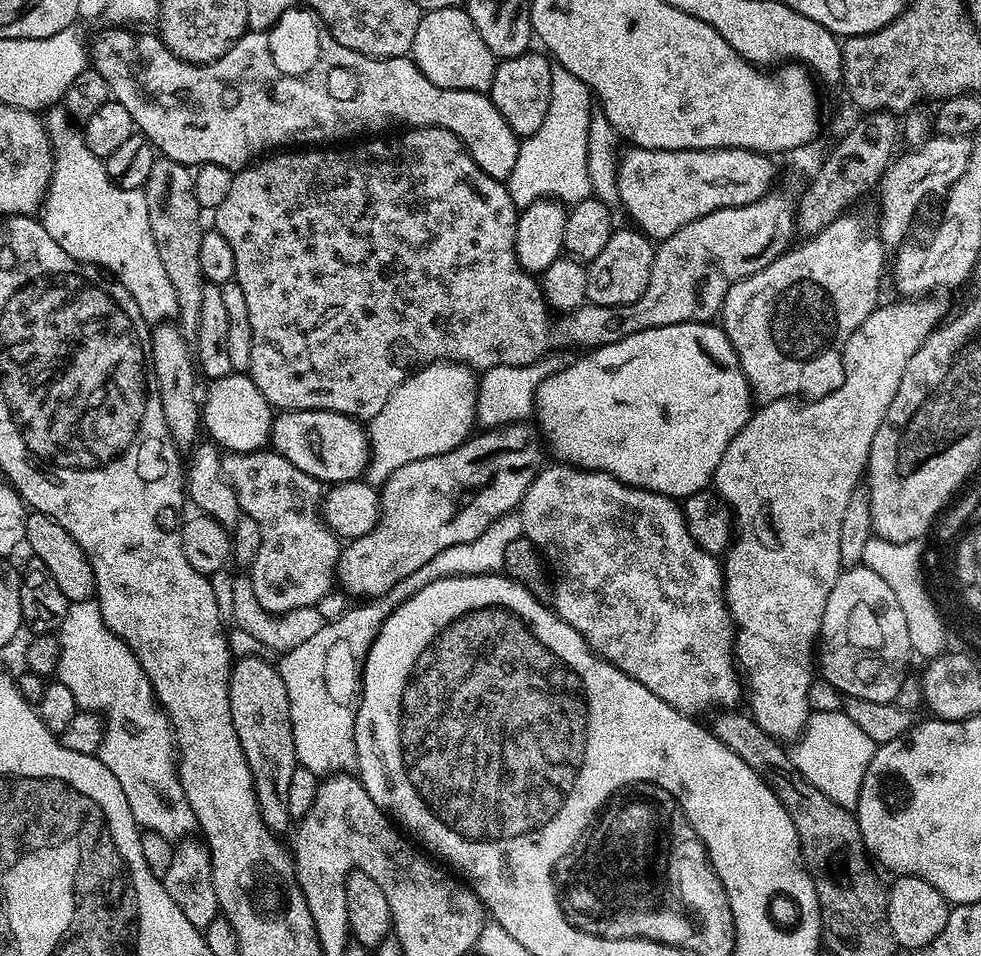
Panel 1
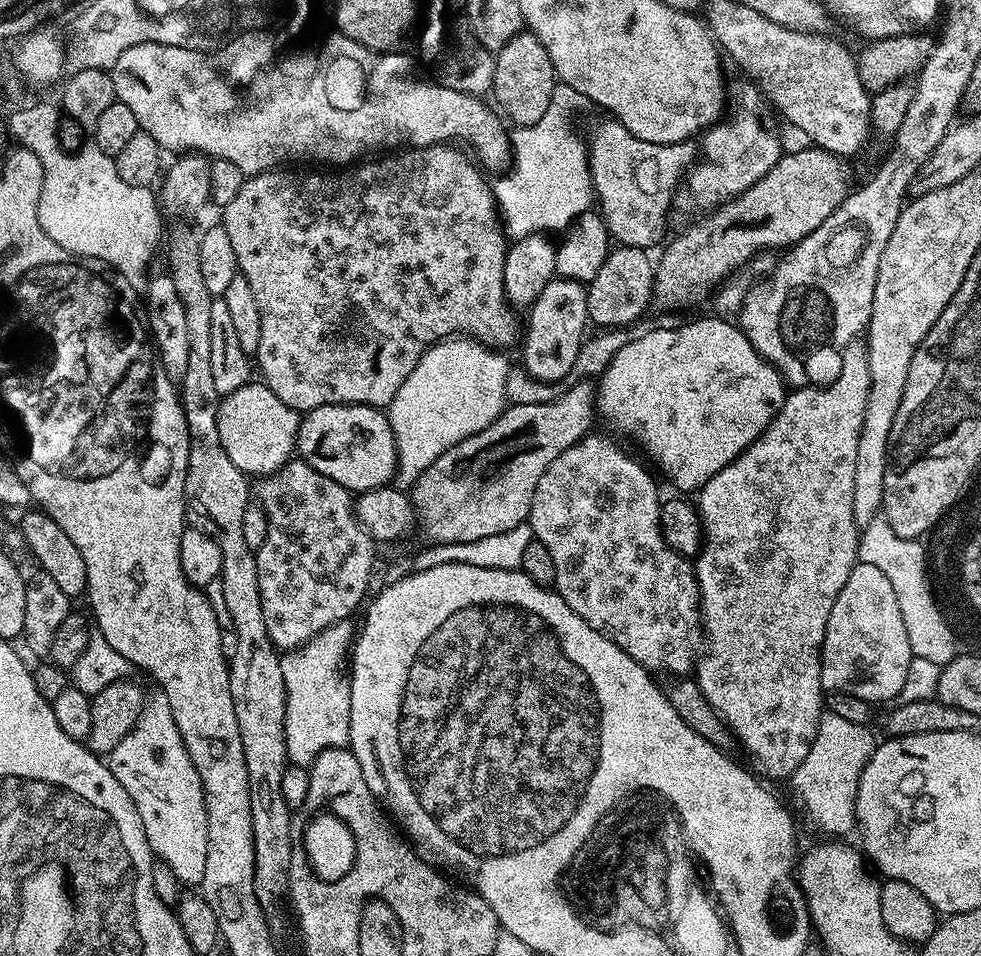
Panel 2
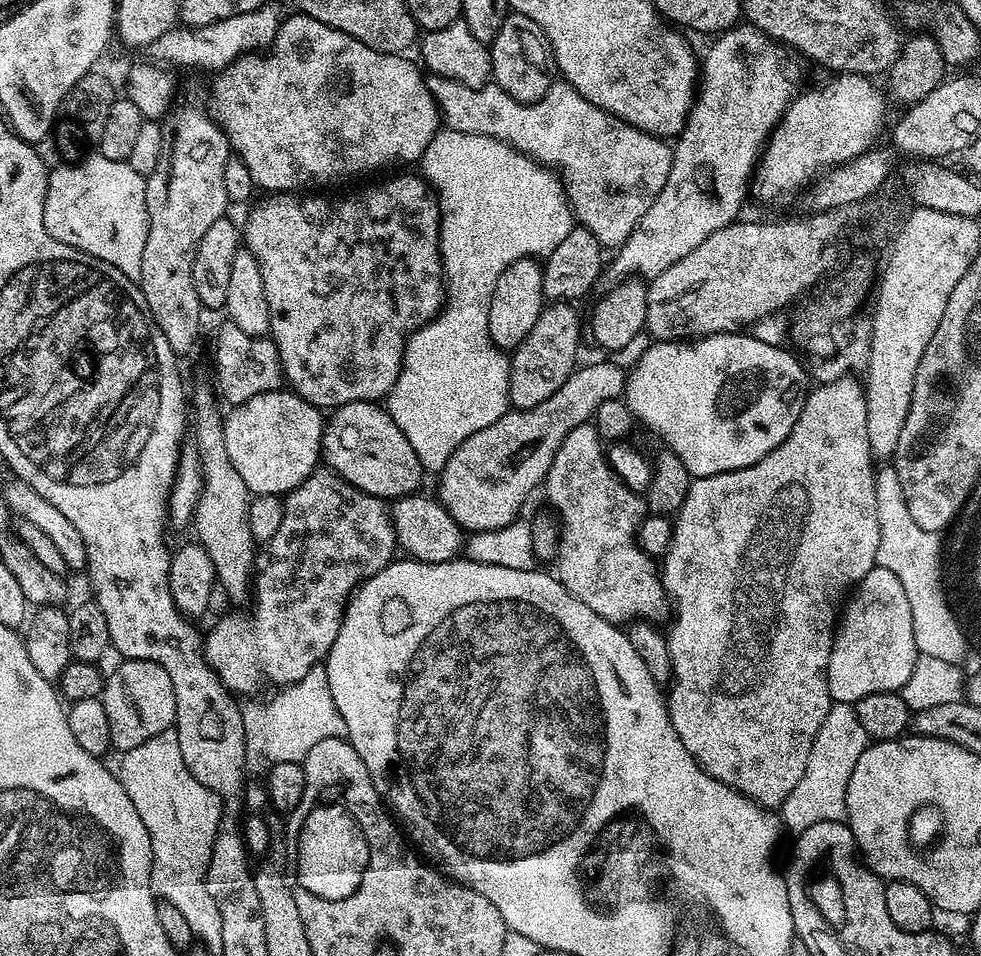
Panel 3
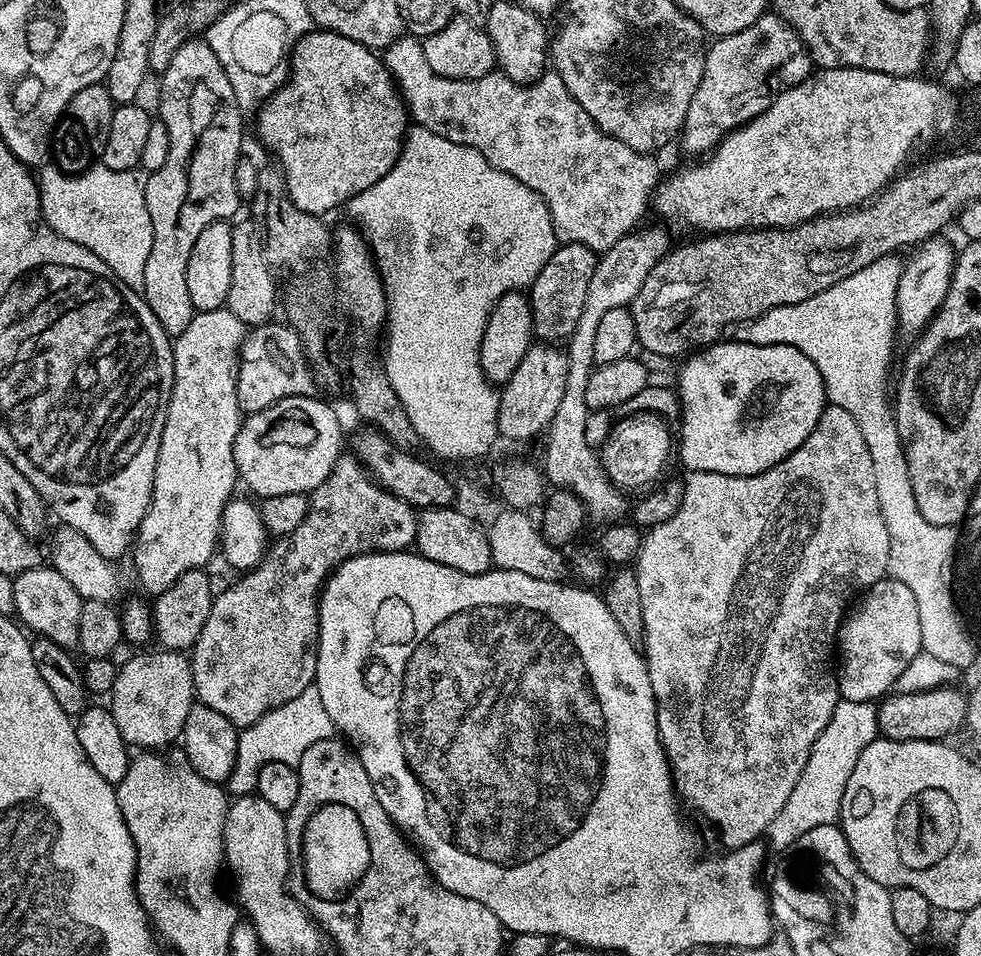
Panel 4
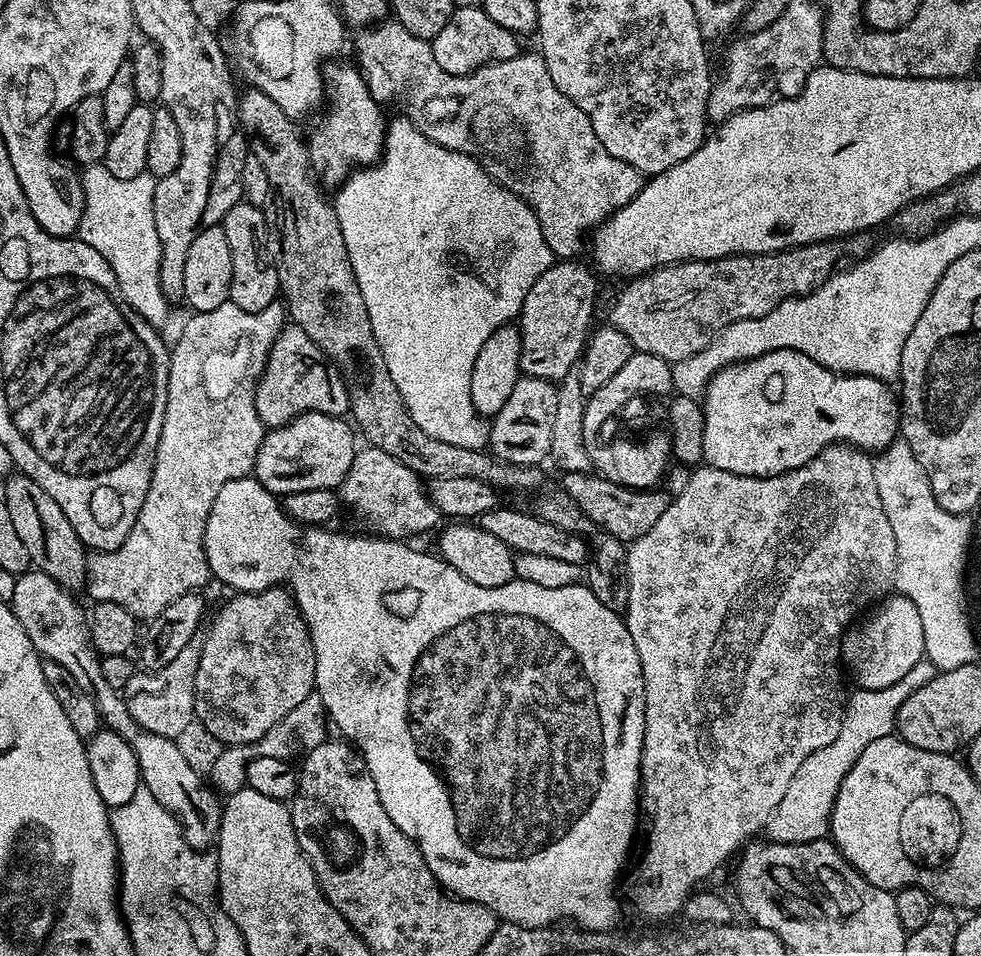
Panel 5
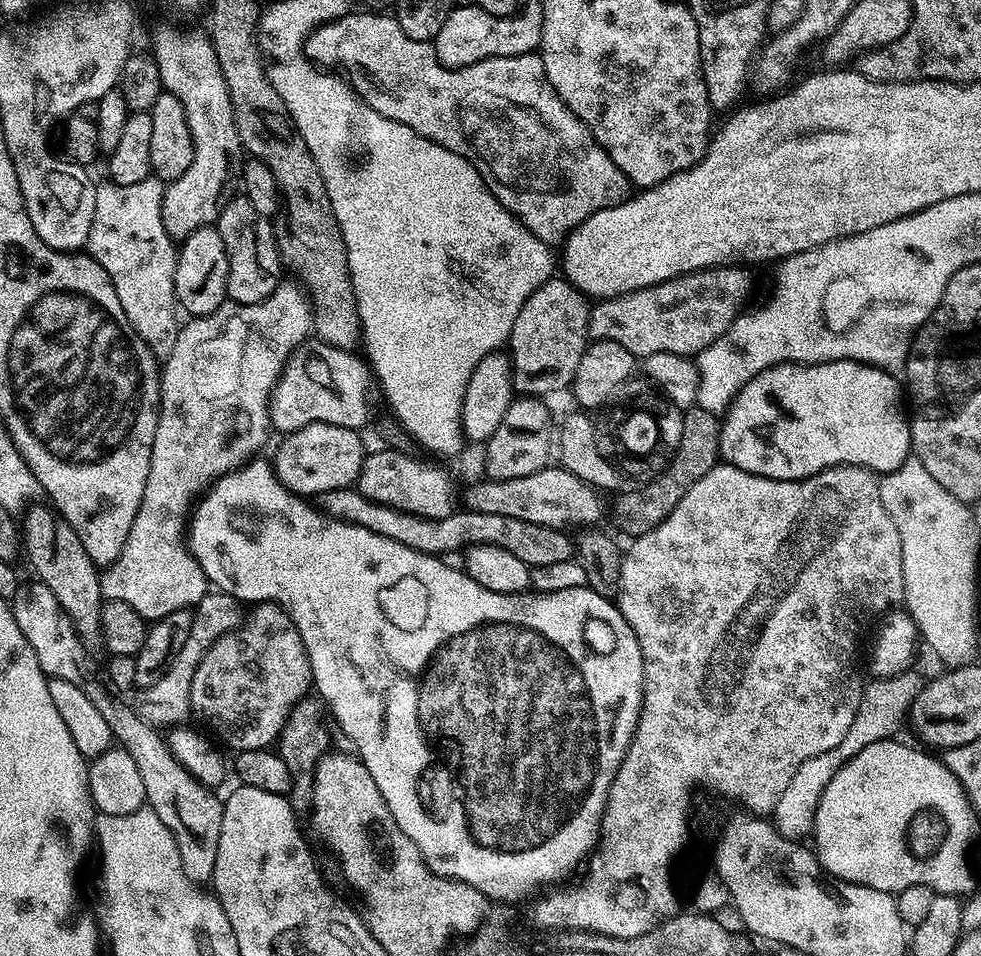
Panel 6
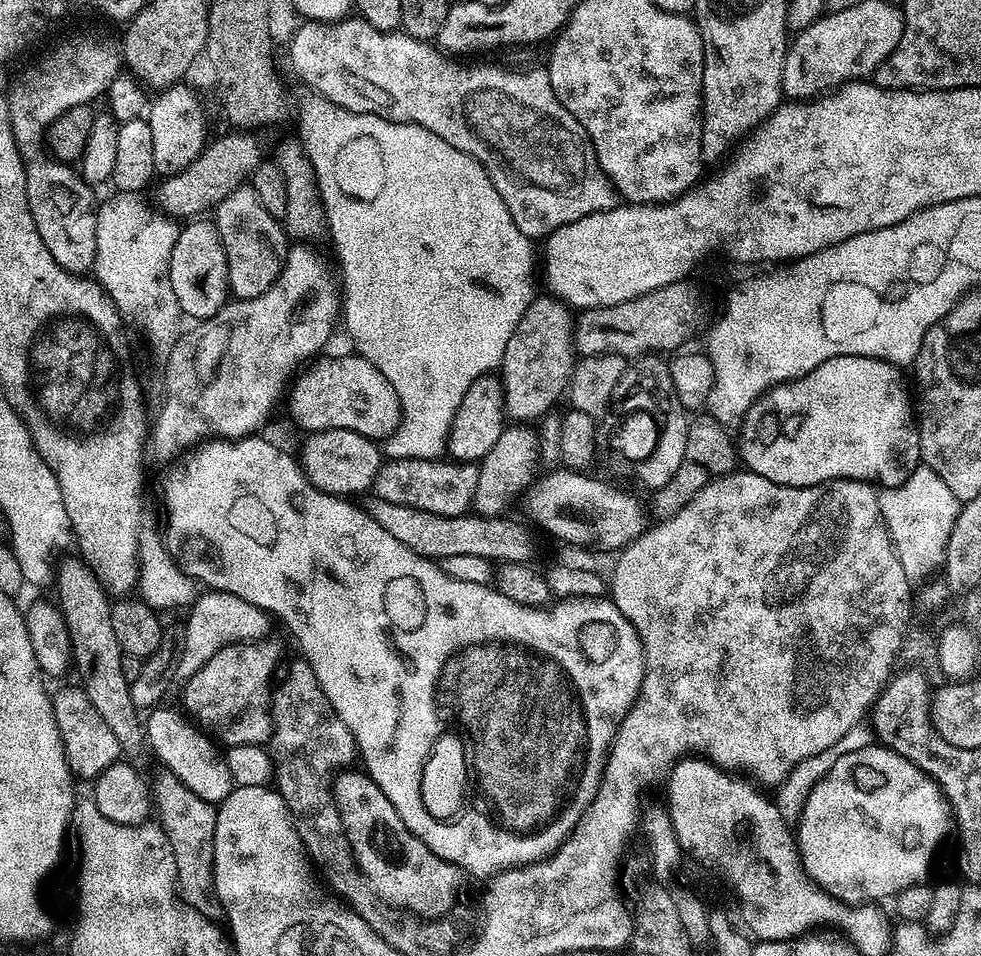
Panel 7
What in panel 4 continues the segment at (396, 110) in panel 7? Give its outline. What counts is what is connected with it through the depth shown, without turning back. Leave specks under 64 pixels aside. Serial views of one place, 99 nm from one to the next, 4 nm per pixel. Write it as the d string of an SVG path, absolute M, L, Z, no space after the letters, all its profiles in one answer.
M405 34L400 39L395 40L383 53L382 59L384 65L388 68L388 73L395 80L396 87L400 89L400 94L403 96L405 104L408 105L409 117L419 127L426 130L434 130L438 134L442 134L442 138L450 138L450 142L458 142L462 146L470 146L474 150L478 150L478 154L482 154L482 158L486 158L486 162L490 162L490 166L494 166L506 174L510 174L514 178L518 178L526 186L530 186L532 190L542 197L550 210L557 241L566 244L581 244L582 246L586 246L591 252L602 254L610 246L614 246L614 242L618 242L622 237L633 231L641 223L639 220L643 218L644 211L649 211L653 195L656 191L656 185L662 179L659 166L652 161L653 157L649 153L639 152L630 146L626 146L626 142L616 140L612 136L606 136L603 130L592 121L590 114L582 106L578 106L578 102L570 94L570 90L566 90L562 78L556 71L545 71L544 75L539 76L533 84L514 82L509 76L504 75L499 70L493 70L490 74L486 74L477 80L451 80L450 78L442 78L438 74L434 74L434 70L430 70L430 62L426 62L423 43L411 34Z

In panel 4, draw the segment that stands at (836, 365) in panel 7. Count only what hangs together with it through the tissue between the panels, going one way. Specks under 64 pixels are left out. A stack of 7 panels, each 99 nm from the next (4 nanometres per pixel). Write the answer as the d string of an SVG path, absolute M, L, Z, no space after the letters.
M739 338L728 339L721 339L715 344L709 344L707 348L697 351L695 354L689 355L683 361L683 363L685 362L684 368L682 364L678 372L678 395L682 413L682 423L679 425L679 427L681 426L680 438L678 434L678 450L680 446L680 460L688 467L687 471L689 473L713 472L714 474L726 474L727 476L762 474L778 462L785 460L790 454L794 454L794 450L798 450L798 446L802 446L802 442L806 442L806 438L810 438L814 426L818 426L818 418L822 418L826 407L822 374L818 370L818 366L814 366L814 362L810 362L810 358L806 358L806 354L802 354L802 350L785 344L751 344Z

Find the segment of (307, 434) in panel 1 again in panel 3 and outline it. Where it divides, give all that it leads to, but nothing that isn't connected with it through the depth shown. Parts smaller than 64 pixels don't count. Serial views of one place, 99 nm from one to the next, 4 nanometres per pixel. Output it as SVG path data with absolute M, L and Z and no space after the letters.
M350 402L335 409L327 417L320 451L323 463L337 472L343 480L385 502L395 502L402 496L413 495L419 489L416 487L419 486L420 479L425 479L426 476L424 468L418 462L418 454L414 454L410 442L406 442L406 434L402 434L402 430L394 426L390 414L376 402Z

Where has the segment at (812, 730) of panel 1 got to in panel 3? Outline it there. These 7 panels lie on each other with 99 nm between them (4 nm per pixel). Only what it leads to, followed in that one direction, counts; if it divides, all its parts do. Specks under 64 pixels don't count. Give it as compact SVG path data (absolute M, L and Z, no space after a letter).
M833 702L822 726L818 726L802 779L798 781L798 786L794 786L794 790L790 790L790 798L786 798L786 802L778 809L779 819L787 831L789 828L792 834L799 834L810 830L810 826L818 822L843 821L847 817L846 786L850 786L850 774L854 774L854 766L858 758L862 758L869 743L866 730L862 730L862 722L858 722L855 707Z

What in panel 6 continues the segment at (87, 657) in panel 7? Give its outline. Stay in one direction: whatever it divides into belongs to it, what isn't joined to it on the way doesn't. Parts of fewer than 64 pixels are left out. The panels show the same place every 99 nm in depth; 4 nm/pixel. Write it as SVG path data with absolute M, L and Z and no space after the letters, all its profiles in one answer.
M35 508L31 509L33 512L28 522L22 526L22 540L26 545L26 556L28 552L32 568L36 571L35 579L50 586L54 598L58 598L62 610L66 610L85 649L100 648L104 638L102 606L105 602L100 585L101 569L96 569L96 564L92 561L93 553L86 546L82 546L78 534L74 534L69 524L61 523L56 532L57 515L52 512L48 514L42 508Z

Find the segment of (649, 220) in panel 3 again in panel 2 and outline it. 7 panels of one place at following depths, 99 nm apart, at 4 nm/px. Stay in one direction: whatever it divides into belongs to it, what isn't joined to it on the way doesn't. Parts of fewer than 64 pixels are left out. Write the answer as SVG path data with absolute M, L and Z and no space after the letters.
M748 82L736 96L736 109L733 112L731 109L723 119L703 133L698 144L702 159L693 163L686 176L688 196L694 207L708 208L704 210L719 208L721 204L741 196L746 189L766 178L766 174L770 174L772 167L780 161L780 140L764 125L760 117L760 100L760 88Z

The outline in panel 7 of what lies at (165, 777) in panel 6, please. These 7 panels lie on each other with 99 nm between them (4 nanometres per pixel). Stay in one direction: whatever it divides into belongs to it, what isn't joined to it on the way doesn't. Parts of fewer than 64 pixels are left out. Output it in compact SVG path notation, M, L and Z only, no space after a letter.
M171 774L154 790L154 808L160 817L158 823L163 828L170 846L174 850L176 867L176 891L184 905L192 908L211 922L224 920L224 907L215 896L214 886L214 830L216 829L217 805L200 798L197 794Z

